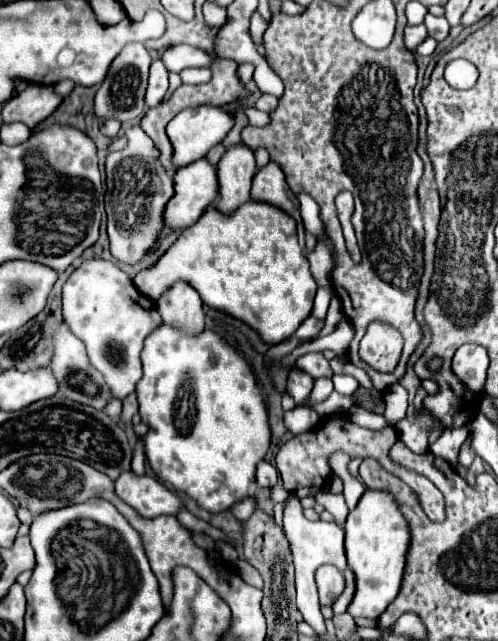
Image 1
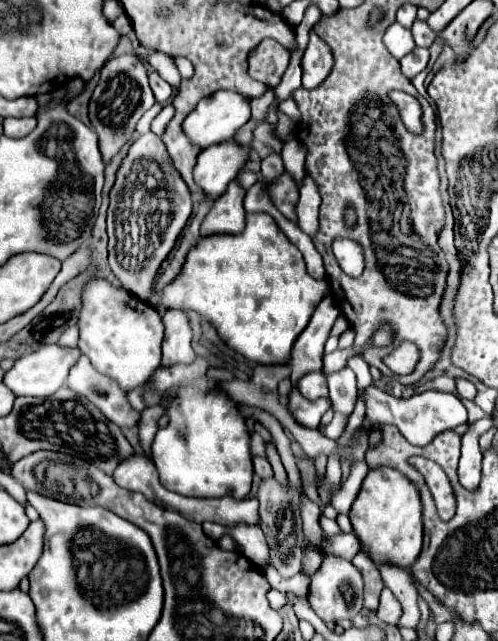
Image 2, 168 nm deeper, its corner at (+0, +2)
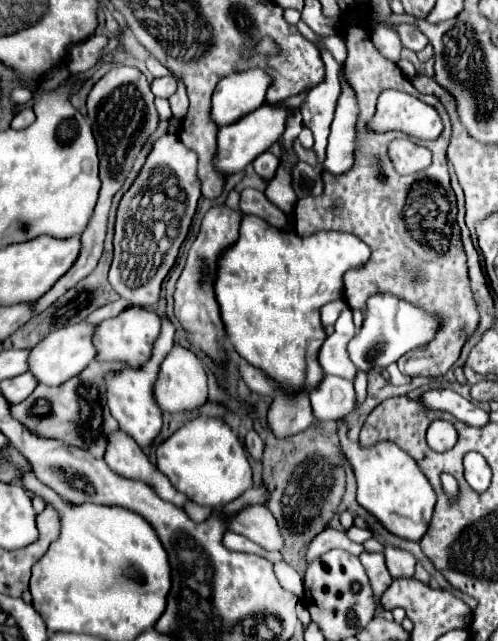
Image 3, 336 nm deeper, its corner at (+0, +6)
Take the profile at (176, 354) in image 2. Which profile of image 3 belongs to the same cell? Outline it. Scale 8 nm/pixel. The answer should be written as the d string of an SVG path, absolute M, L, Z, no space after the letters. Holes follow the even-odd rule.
M174 342L172 350L166 354L164 362L160 364L160 372L158 372L158 378L154 384L156 404L160 406L162 412L184 412L184 410L200 406L202 402L206 402L206 398L208 398L206 372L202 368L200 360L196 358L194 352L180 346L178 342Z

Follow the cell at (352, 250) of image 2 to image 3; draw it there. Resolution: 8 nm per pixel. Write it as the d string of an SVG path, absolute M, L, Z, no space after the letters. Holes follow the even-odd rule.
M244 216L240 238L222 252L218 260L214 292L220 306L220 316L226 328L226 336L234 350L252 366L264 370L270 378L278 380L284 390L312 388L322 378L316 354L324 342L324 330L320 326L320 308L328 302L342 298L342 276L350 268L360 268L368 262L368 246L348 232L318 232L300 238L292 232L272 228L258 216Z

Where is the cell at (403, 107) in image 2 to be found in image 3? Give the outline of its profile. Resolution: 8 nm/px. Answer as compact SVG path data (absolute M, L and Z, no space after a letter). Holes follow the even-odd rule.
M384 90L370 128L376 132L400 130L418 140L434 140L442 132L442 120L432 106L418 98L400 90Z

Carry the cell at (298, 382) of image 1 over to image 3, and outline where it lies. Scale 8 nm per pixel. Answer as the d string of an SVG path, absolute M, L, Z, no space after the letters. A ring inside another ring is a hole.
M324 376L322 382L310 390L310 402L316 420L338 420L354 410L354 386L340 376Z

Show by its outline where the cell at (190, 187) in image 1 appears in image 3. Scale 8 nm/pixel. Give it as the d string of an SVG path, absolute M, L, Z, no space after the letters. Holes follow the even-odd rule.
M266 104L262 108L256 108L248 116L244 116L244 120L220 128L218 130L218 150L216 150L214 160L212 160L214 168L224 176L232 176L232 174L244 170L254 158L258 158L276 140L280 140L288 114L290 114L288 108L272 108L270 104Z

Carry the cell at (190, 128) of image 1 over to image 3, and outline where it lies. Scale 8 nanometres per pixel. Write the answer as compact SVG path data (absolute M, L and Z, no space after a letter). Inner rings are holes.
M260 68L234 72L222 78L212 94L210 120L222 128L238 122L248 112L260 108L266 100L266 88L270 86L270 76Z

